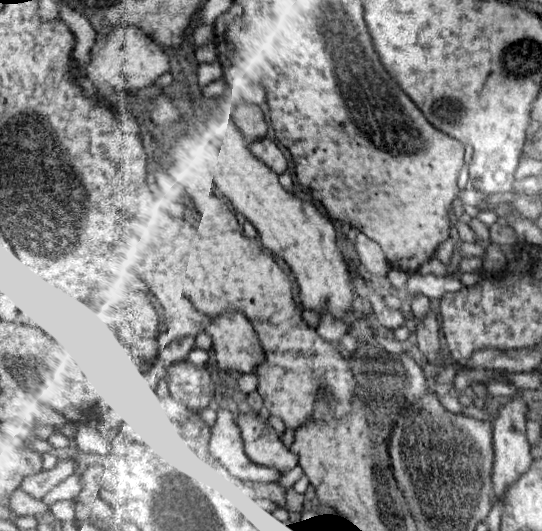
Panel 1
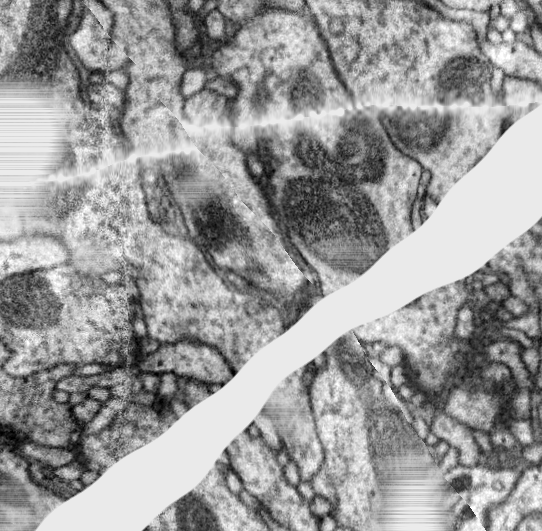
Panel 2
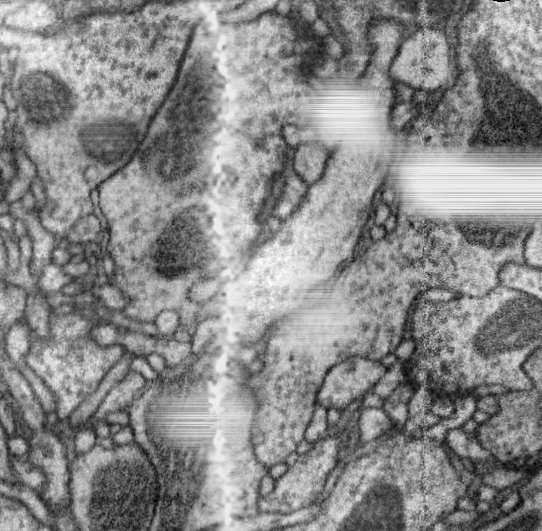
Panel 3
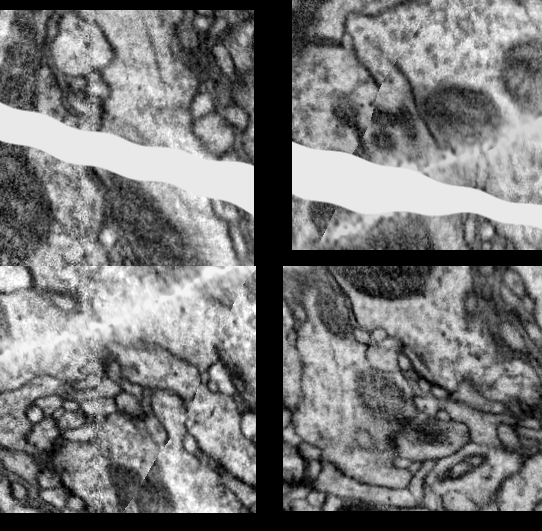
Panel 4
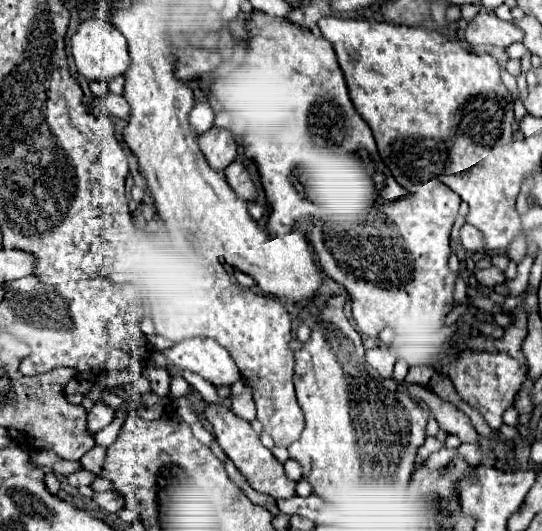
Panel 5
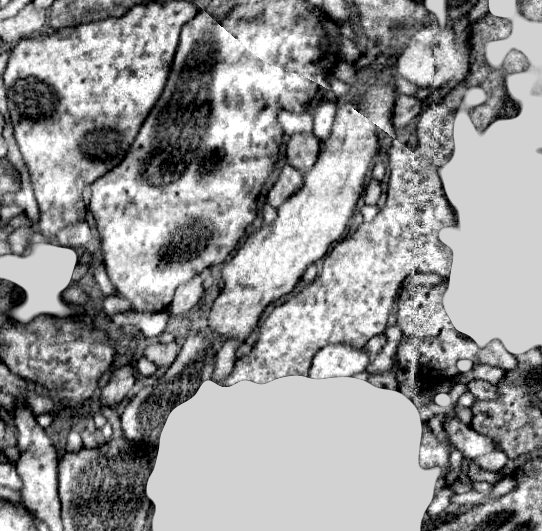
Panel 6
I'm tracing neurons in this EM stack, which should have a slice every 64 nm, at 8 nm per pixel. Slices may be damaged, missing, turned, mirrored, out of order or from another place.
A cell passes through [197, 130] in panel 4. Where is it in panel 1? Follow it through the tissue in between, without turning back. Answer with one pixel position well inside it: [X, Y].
[249, 120]

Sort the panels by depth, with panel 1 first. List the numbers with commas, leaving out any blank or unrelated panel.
1, 6, 3, 5, 2, 4

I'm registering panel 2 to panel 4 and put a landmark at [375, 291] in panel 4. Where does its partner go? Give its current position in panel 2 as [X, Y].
[343, 270]

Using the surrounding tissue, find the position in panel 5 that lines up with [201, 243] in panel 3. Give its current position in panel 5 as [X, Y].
[359, 250]

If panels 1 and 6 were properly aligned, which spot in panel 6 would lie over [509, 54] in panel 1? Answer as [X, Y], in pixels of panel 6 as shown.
[46, 90]

